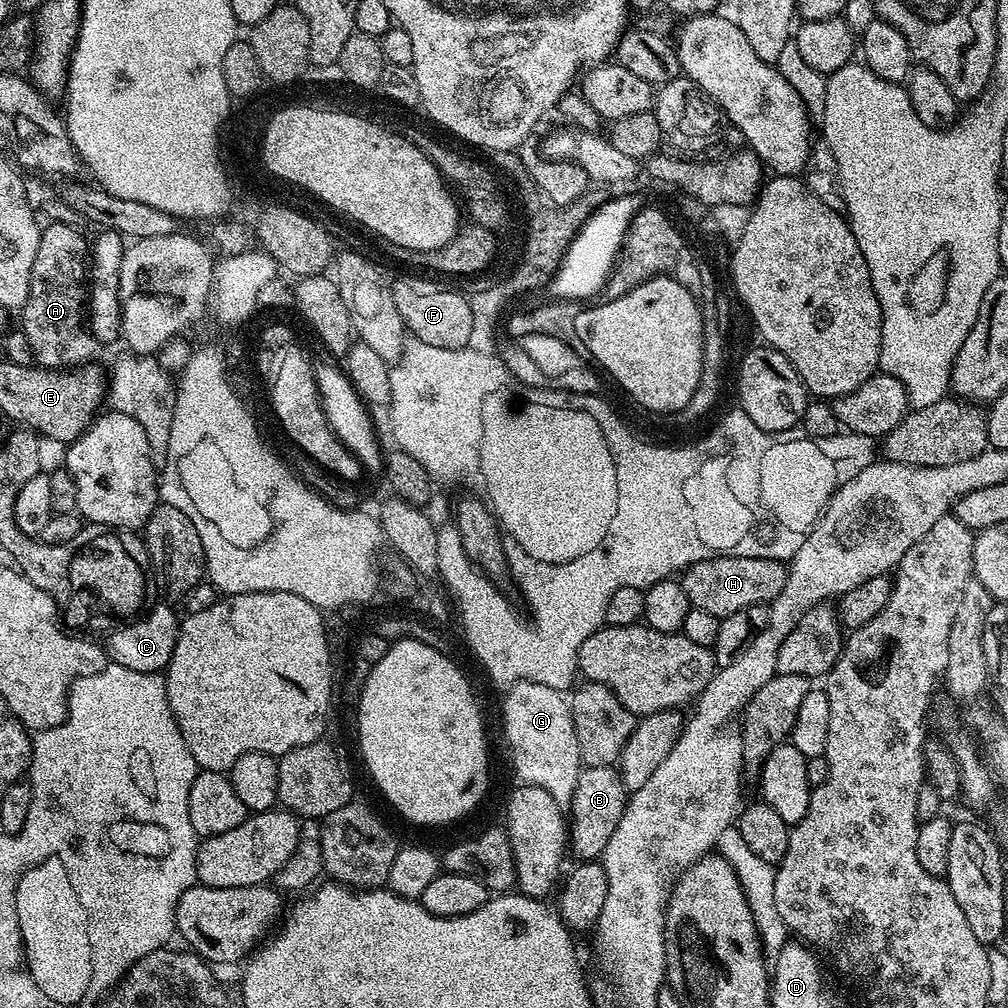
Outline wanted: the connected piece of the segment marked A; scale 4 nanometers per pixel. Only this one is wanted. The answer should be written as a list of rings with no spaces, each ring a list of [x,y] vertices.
[[[45,223],[34,270],[30,270],[30,294],[22,309],[22,331],[30,338],[35,363],[42,368],[68,370],[97,359],[98,341],[85,327],[86,253],[90,244],[87,239],[84,241],[80,230],[74,224]]]

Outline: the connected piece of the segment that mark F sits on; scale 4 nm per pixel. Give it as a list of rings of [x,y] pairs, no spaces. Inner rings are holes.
[[[400,276],[396,281],[391,281],[393,300],[405,329],[426,346],[438,346],[441,350],[468,347],[470,330],[473,329],[469,297],[452,288],[443,288],[442,285],[427,280],[432,278],[424,276]]]

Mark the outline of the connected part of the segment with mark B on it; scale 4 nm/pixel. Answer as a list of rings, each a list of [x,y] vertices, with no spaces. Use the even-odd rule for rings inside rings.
[[[584,766],[578,774],[572,802],[568,808],[570,819],[569,843],[577,859],[593,861],[599,859],[617,829],[618,821],[628,804],[626,791],[619,771],[612,766]]]

